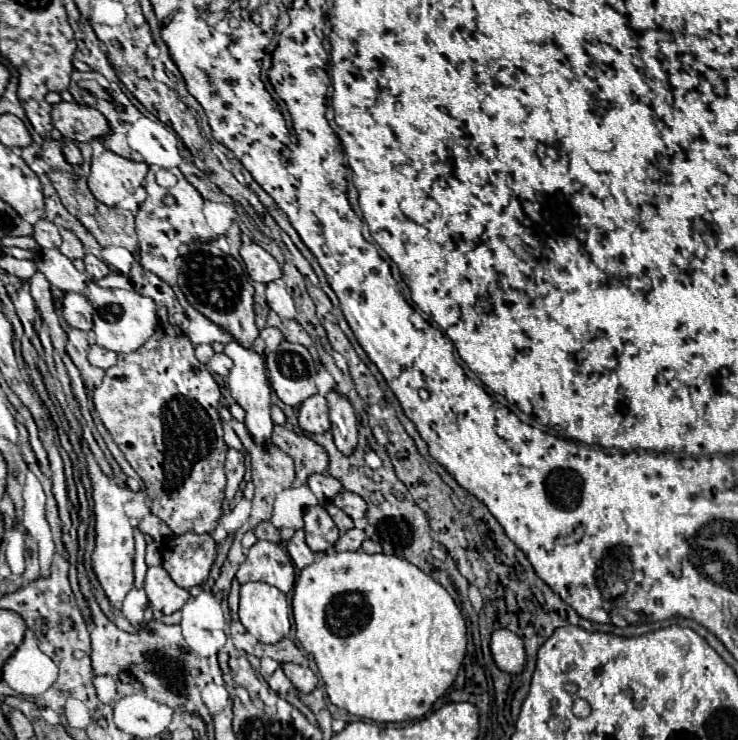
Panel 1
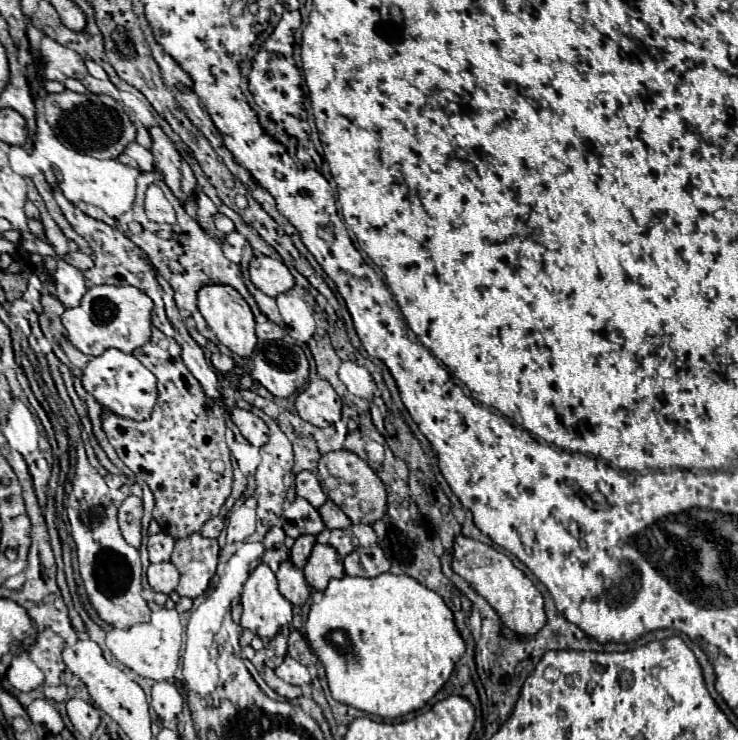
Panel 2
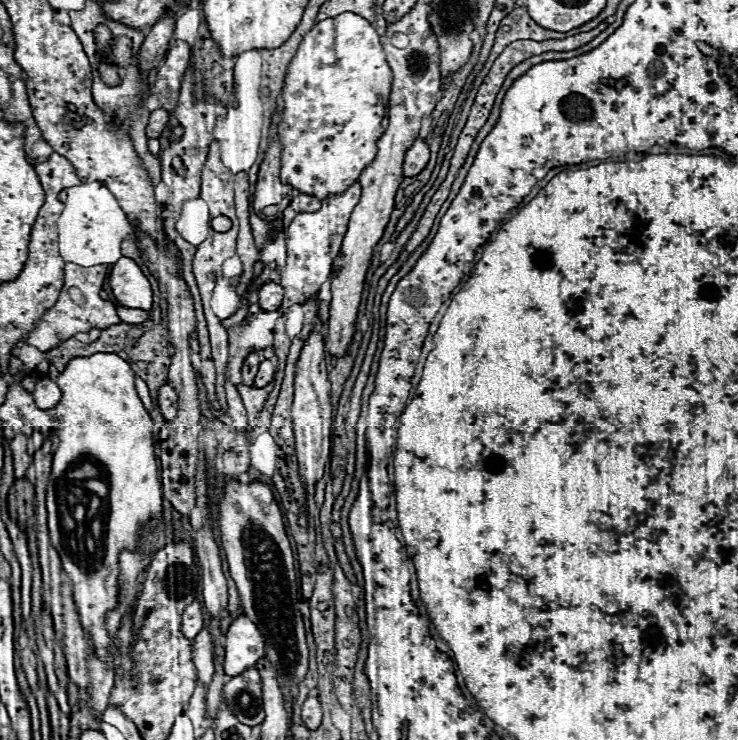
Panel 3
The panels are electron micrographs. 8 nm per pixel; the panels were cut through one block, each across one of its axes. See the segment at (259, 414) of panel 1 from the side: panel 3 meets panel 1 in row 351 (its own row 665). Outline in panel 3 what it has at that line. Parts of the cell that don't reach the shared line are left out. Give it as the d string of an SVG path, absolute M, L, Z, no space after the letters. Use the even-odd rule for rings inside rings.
M240 614L226 630L226 676L238 676L246 668L254 666L264 654L264 638L256 624Z

